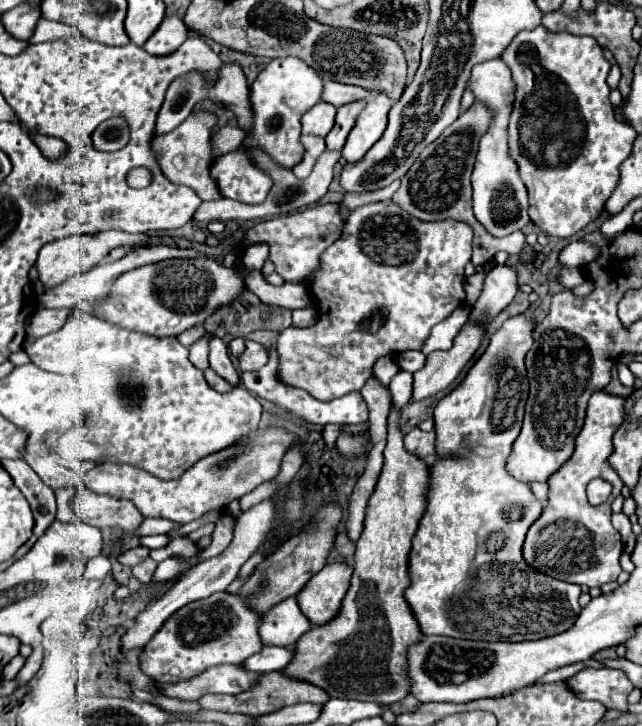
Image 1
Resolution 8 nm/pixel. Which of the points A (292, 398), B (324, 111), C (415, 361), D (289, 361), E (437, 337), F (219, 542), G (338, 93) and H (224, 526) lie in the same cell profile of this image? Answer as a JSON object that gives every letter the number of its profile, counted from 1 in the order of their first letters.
{"A":1,"B":2,"C":3,"D":4,"E":5,"F":6,"G":7,"H":6}

